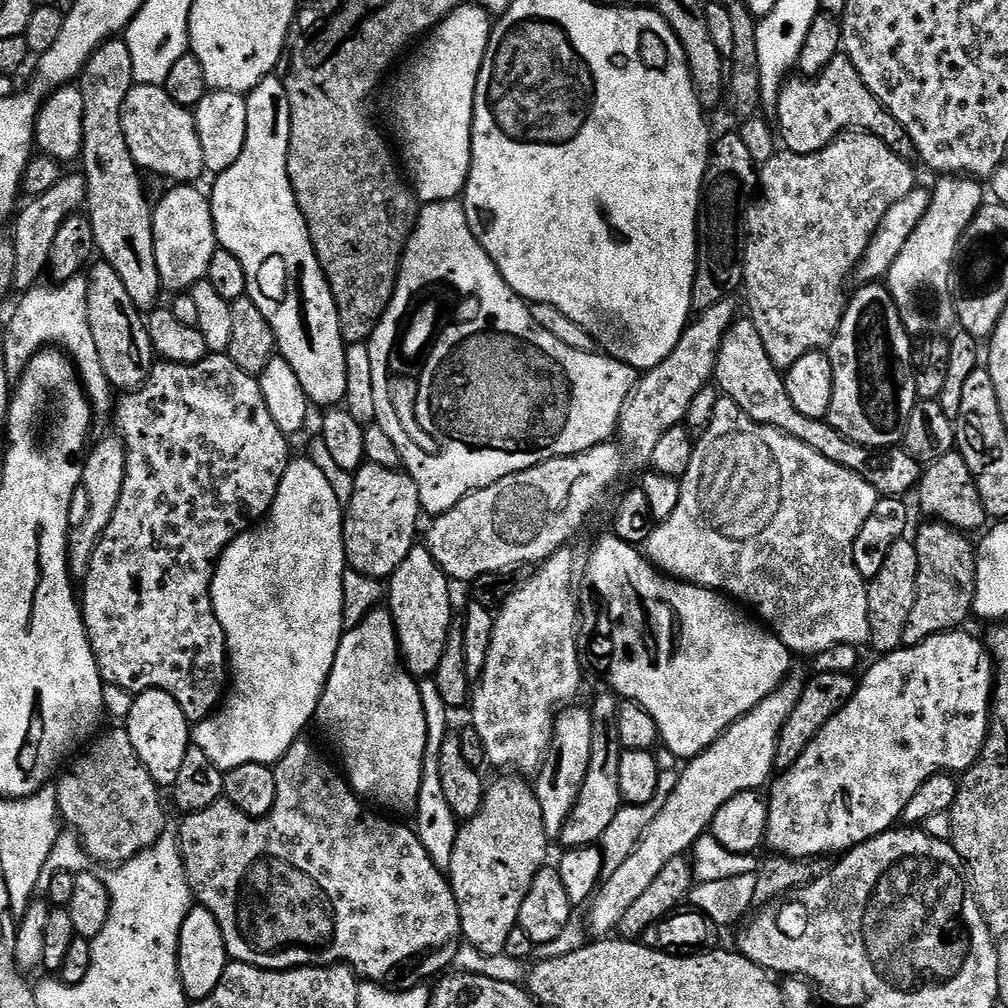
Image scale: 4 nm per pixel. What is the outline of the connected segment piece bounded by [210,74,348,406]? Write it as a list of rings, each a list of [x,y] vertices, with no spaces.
[[[279,75],[267,76],[262,83],[246,96],[246,142],[238,162],[215,177],[216,185],[210,191],[213,226],[219,247],[238,258],[245,271],[245,286],[250,299],[262,314],[276,335],[279,355],[290,364],[298,376],[301,389],[309,401],[316,404],[336,406],[348,392],[348,356],[340,327],[338,310],[334,306],[332,288],[320,269],[308,223],[300,212],[294,190],[288,177],[288,143],[290,142],[290,98]]]

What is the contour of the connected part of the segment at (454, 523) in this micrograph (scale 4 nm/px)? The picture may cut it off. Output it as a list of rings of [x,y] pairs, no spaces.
[[[605,442],[602,444],[595,444],[593,448],[587,448],[585,452],[579,452],[573,456],[559,456],[553,460],[542,462],[538,466],[534,466],[525,472],[515,472],[506,478],[502,478],[498,482],[494,482],[485,488],[478,488],[464,500],[459,500],[454,507],[448,512],[443,512],[442,515],[435,517],[431,521],[432,529],[428,532],[428,541],[426,547],[431,552],[432,557],[436,560],[436,565],[444,571],[445,576],[456,580],[468,580],[467,582],[474,582],[482,574],[487,572],[507,572],[509,570],[519,569],[519,564],[532,564],[531,566],[539,565],[541,562],[553,556],[560,548],[565,547],[569,543],[568,539],[579,530],[583,524],[584,519],[592,512],[592,507],[596,504],[596,499],[615,482],[620,476],[620,471],[624,468],[624,460],[626,464],[626,456],[622,451],[621,445],[616,442]]]

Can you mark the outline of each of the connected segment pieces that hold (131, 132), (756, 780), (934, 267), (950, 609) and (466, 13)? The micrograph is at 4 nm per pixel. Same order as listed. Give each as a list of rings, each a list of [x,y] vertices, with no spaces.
[[[136,84],[126,94],[122,106],[122,134],[126,134],[126,146],[136,167],[145,173],[157,172],[160,176],[169,176],[172,182],[196,182],[200,175],[205,175],[195,115],[178,106],[159,84]]]
[[[789,675],[776,691],[758,702],[754,710],[750,710],[742,719],[735,720],[708,749],[687,761],[688,769],[679,773],[677,788],[646,830],[636,851],[630,854],[612,877],[603,881],[595,893],[591,901],[592,928],[597,937],[607,937],[611,933],[608,931],[611,928],[613,931],[619,925],[622,914],[626,914],[630,905],[650,887],[650,882],[662,874],[666,862],[675,856],[684,856],[696,840],[705,835],[724,803],[739,792],[763,789],[773,779],[778,734],[786,718],[790,718],[790,710],[798,706],[798,698],[806,683],[805,677],[796,675]]]
[[[948,174],[937,180],[940,181],[931,189],[932,201],[922,222],[918,222],[906,246],[902,246],[902,254],[898,254],[886,277],[886,286],[892,291],[904,328],[913,338],[940,336],[957,327],[956,294],[952,286],[956,253],[964,232],[986,203],[984,192],[975,179],[963,174]]]
[[[924,522],[914,535],[914,543],[918,550],[918,594],[914,598],[914,610],[910,610],[910,622],[906,622],[904,644],[921,644],[926,638],[937,636],[943,632],[959,629],[973,615],[972,603],[976,593],[976,548],[969,537],[959,528],[951,528],[949,524]]]
[[[465,2],[432,29],[419,45],[420,53],[409,66],[404,80],[392,84],[392,93],[388,96],[388,120],[400,135],[400,148],[404,151],[402,164],[406,172],[408,167],[410,180],[412,175],[414,195],[421,205],[457,199],[468,181],[468,172],[472,169],[476,83],[492,26],[486,9],[479,3]]]

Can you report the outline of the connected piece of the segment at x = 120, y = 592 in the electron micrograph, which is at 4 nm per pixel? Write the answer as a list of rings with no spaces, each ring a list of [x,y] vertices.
[[[210,354],[197,364],[153,363],[152,375],[149,376],[147,382],[138,389],[125,391],[121,396],[124,397],[121,400],[119,397],[115,401],[114,409],[116,408],[116,428],[120,431],[118,436],[124,444],[126,474],[122,482],[122,494],[114,510],[114,518],[110,518],[110,526],[106,526],[94,550],[90,570],[82,580],[84,584],[84,596],[82,592],[84,630],[105,684],[122,686],[133,694],[148,692],[151,688],[162,690],[170,694],[174,702],[178,702],[178,706],[182,706],[190,722],[199,722],[216,711],[226,692],[226,665],[228,663],[226,634],[218,622],[212,605],[212,579],[216,573],[216,562],[228,544],[234,542],[234,538],[247,532],[257,522],[263,521],[272,509],[272,503],[278,494],[278,486],[290,463],[290,455],[288,456],[290,440],[270,416],[260,389],[259,379],[246,374],[246,370],[238,370],[238,366],[234,366],[234,362],[227,354]]]

